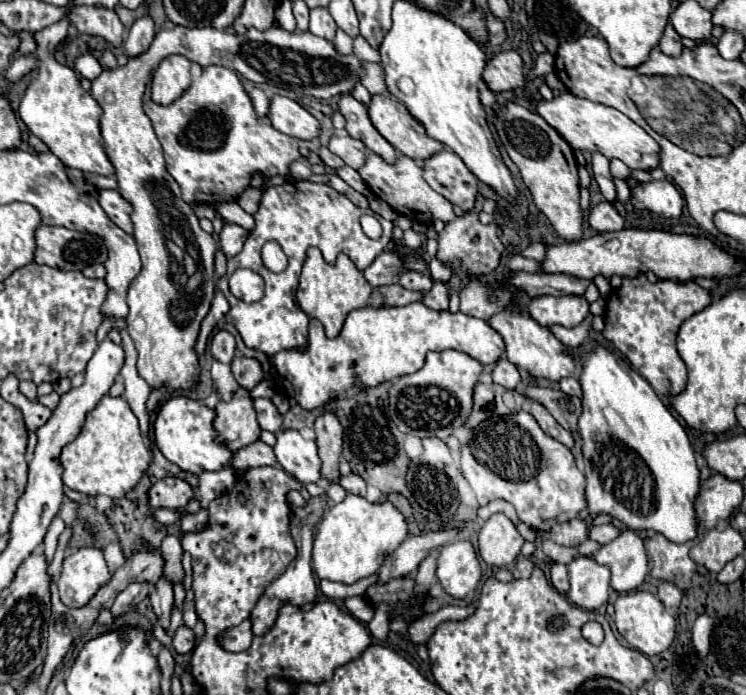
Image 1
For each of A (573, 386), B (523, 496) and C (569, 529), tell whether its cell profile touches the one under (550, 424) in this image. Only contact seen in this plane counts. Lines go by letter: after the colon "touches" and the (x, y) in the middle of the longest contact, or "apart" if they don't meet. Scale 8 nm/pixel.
A: apart
B: touches (547, 433)
C: apart

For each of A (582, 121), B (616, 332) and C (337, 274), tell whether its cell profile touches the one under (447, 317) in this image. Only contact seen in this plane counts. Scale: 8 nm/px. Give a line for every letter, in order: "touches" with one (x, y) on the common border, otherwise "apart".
A: apart
B: apart
C: touches (341, 326)

